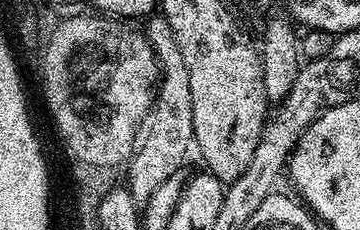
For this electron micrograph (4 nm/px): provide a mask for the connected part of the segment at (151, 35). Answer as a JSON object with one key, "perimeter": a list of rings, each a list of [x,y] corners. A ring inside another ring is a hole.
{"perimeter":[[[150,16],[145,22],[144,33],[150,41],[150,47],[154,49],[154,55],[158,58],[160,81],[154,103],[150,105],[150,111],[138,125],[134,153],[128,162],[128,174],[130,172],[128,189],[132,200],[139,208],[144,208],[148,200],[152,200],[156,188],[160,188],[160,184],[164,184],[168,176],[183,169],[182,161],[185,160],[186,153],[192,150],[194,140],[192,84],[188,80],[190,70],[184,64],[184,56],[176,44],[168,20],[161,16]]]}

